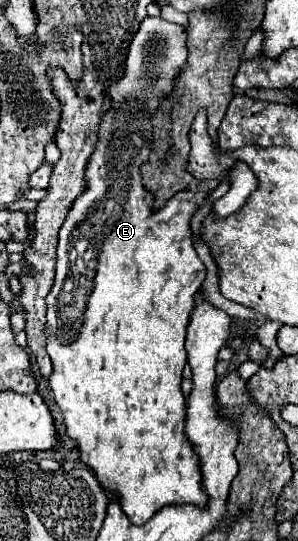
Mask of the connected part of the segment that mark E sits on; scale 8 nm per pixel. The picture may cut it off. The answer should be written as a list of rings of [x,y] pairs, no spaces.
[[[145,18],[141,22],[139,32],[135,34],[131,48],[129,48],[129,56],[127,56],[127,68],[125,68],[125,76],[109,86],[109,96],[111,96],[111,110],[105,112],[103,120],[101,120],[101,130],[99,130],[99,142],[97,148],[91,156],[91,162],[87,166],[87,190],[73,202],[65,224],[61,226],[59,232],[59,246],[57,246],[57,276],[55,276],[55,284],[51,288],[51,292],[47,294],[45,302],[47,302],[47,322],[45,322],[45,336],[47,336],[47,354],[51,358],[53,364],[53,374],[49,378],[49,386],[53,390],[55,402],[61,408],[63,414],[63,424],[65,424],[65,434],[75,442],[77,450],[79,450],[79,458],[81,462],[91,468],[95,472],[95,476],[99,478],[99,484],[103,486],[103,490],[117,498],[121,504],[121,510],[127,514],[127,518],[131,520],[131,524],[145,524],[157,510],[161,510],[163,506],[169,504],[193,504],[203,508],[207,504],[207,494],[201,486],[201,468],[199,468],[199,458],[185,434],[185,416],[187,416],[187,402],[185,396],[181,392],[181,374],[183,374],[183,366],[187,362],[185,358],[185,330],[189,324],[189,316],[193,312],[195,306],[195,294],[201,288],[203,280],[205,280],[205,266],[199,260],[195,248],[193,248],[193,240],[191,240],[191,228],[189,228],[189,220],[193,216],[193,212],[207,200],[207,194],[201,192],[195,194],[191,190],[183,190],[179,194],[175,194],[175,198],[171,198],[161,210],[153,212],[153,198],[151,194],[143,188],[141,184],[141,174],[139,168],[141,164],[149,158],[151,154],[151,118],[159,106],[159,102],[163,102],[165,94],[169,94],[171,84],[175,74],[179,72],[179,66],[183,66],[187,62],[187,46],[185,46],[185,28],[179,24],[171,24],[165,22],[163,18]]]

